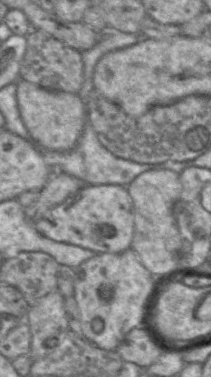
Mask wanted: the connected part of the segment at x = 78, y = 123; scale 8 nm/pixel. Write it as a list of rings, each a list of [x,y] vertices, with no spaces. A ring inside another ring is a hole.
[[[22,79],[16,82],[18,110],[33,140],[50,151],[73,149],[87,122],[87,106],[81,98],[77,94],[46,90]]]

